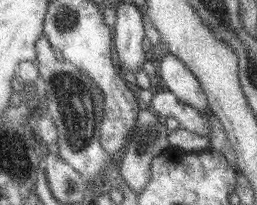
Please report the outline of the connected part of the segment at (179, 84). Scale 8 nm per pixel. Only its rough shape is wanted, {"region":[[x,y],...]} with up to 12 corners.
{"region":[[161,54],[155,65],[161,86],[203,115],[207,99],[179,59]]}

